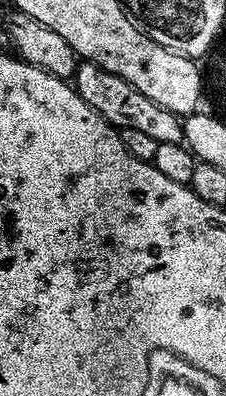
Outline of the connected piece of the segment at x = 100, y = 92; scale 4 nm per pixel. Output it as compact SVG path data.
M81 60L71 83L77 89L79 98L83 98L83 102L87 102L87 106L91 106L91 110L98 112L112 128L139 130L142 134L155 138L157 144L182 143L182 117L151 102L151 98L147 98L147 94L139 94L139 90L135 90L135 86L131 86L131 82L123 82L123 78L119 78L119 74L111 74L90 60Z

